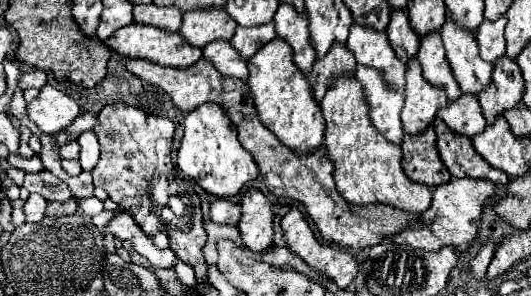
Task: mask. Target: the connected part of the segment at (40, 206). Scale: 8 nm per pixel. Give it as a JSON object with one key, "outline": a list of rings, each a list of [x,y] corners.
{"outline":[[[29,195],[25,205],[23,205],[23,213],[25,213],[25,223],[37,223],[43,219],[45,213],[45,205],[47,201],[41,195]]]}

